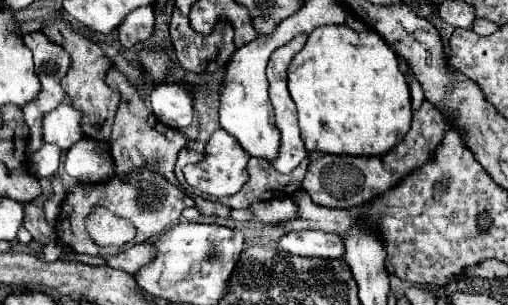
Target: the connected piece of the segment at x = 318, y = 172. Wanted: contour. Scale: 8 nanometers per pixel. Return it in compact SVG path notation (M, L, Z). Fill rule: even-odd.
M428 101L414 111L412 127L406 133L406 137L392 149L392 153L386 153L382 157L348 157L348 155L320 155L310 161L308 173L304 177L304 191L310 195L310 199L328 209L350 209L358 207L362 203L368 203L370 199L386 193L388 189L396 187L402 177L408 173L420 169L434 149L440 145L444 137L444 119L438 113L434 105Z

